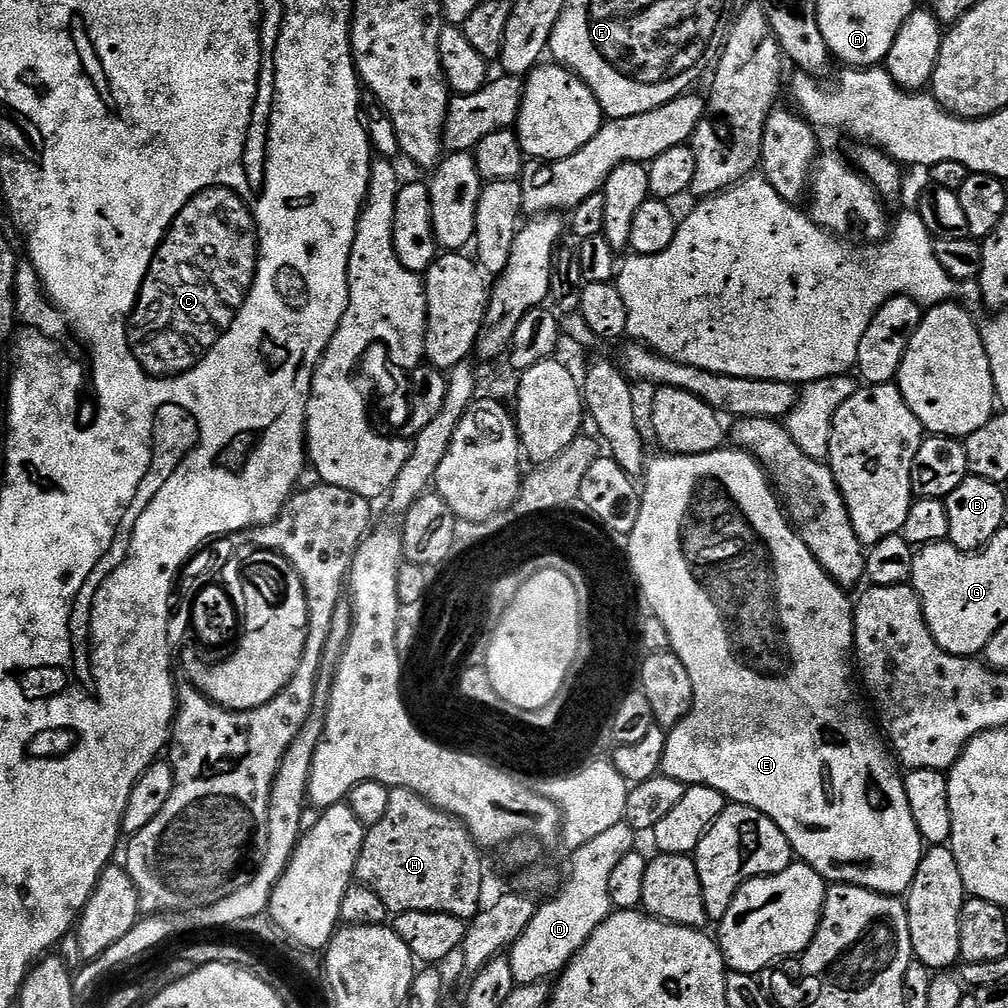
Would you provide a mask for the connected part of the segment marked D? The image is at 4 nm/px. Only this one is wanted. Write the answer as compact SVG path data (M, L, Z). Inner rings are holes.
M625 822L608 827L601 835L596 835L590 842L571 853L572 869L568 872L568 881L560 888L560 893L553 900L541 903L536 909L530 926L512 943L507 953L510 970L514 970L517 985L538 984L551 978L559 977L564 967L572 961L590 934L606 922L614 909L610 902L610 877L618 862L626 858L636 847L638 833Z

